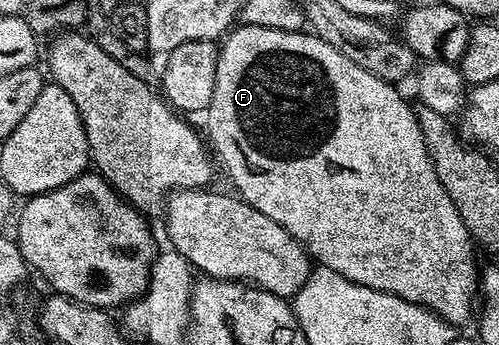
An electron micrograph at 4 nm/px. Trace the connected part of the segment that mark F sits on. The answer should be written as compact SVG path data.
M236 25L234 29L230 31L222 39L219 46L219 59L217 60L217 80L213 84L213 100L207 106L205 111L205 117L207 117L207 134L209 139L209 146L212 151L217 155L217 162L227 169L227 174L231 177L231 182L235 185L234 193L244 201L248 202L258 212L261 212L264 216L269 216L270 219L275 220L277 224L281 224L281 227L285 228L289 232L290 236L293 236L303 245L309 255L318 265L325 268L333 268L333 272L337 272L341 276L345 276L345 280L350 282L356 282L362 286L368 286L373 288L377 292L389 292L393 296L401 296L401 300L409 300L413 304L418 306L424 306L427 310L432 310L434 314L443 318L445 321L450 322L455 328L461 328L467 321L472 318L477 310L477 299L481 294L481 270L480 267L475 267L475 250L473 245L473 239L470 232L465 228L465 224L461 220L461 216L457 212L457 208L453 204L453 200L449 200L449 192L445 192L445 188L441 184L441 180L437 176L437 172L433 168L433 160L429 156L429 152L425 148L425 136L421 132L419 127L419 121L415 115L413 106L403 99L403 94L399 91L398 85L386 82L381 76L375 75L373 72L366 71L360 64L355 64L348 57L344 56L333 48L331 44L327 44L325 40L316 38L311 32L295 33L293 31L275 31L273 28L265 27L253 27L247 25Z

